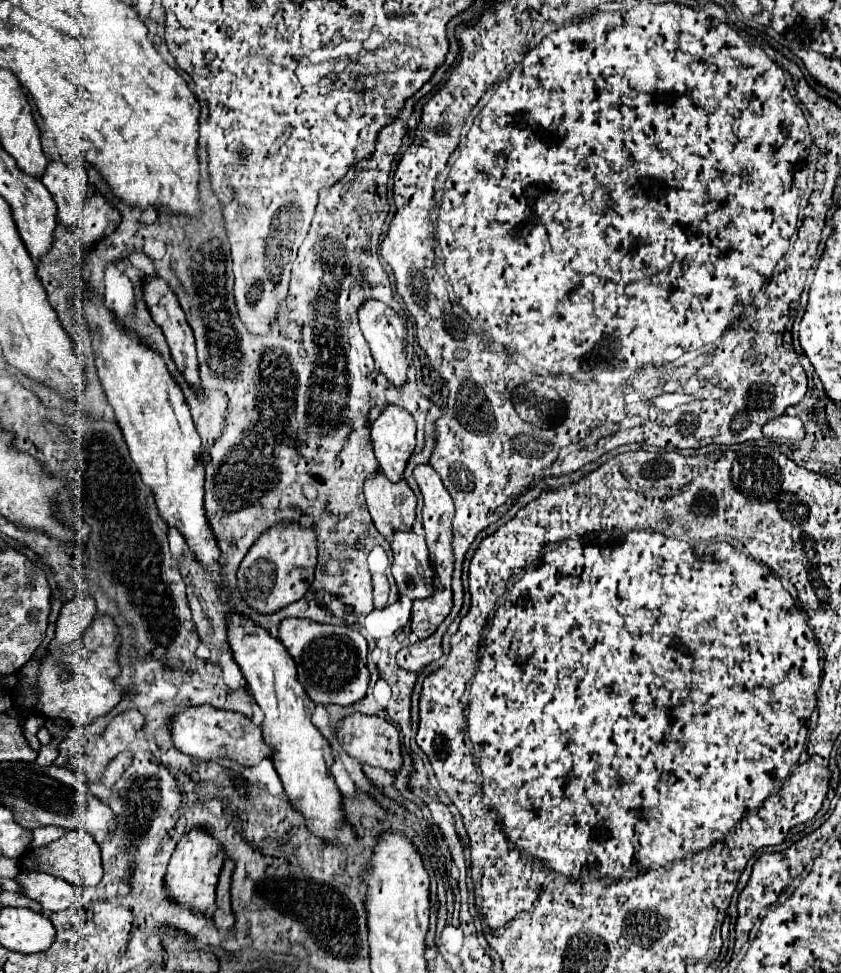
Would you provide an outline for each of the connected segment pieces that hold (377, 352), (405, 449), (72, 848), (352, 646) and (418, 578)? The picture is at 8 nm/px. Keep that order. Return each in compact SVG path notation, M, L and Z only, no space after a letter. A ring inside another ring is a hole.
M365 300L359 306L359 326L363 330L365 340L369 342L371 354L375 358L377 368L395 384L401 386L405 382L405 372L407 372L407 360L405 360L405 340L407 340L407 328L403 318L387 304L379 300Z
M387 404L371 424L371 440L379 470L397 482L403 476L405 464L415 448L415 420L397 404Z
M69 830L61 836L61 840L55 840L53 844L47 844L45 850L39 848L41 852L27 852L25 856L21 856L19 866L21 870L35 870L35 872L47 872L51 876L63 878L71 884L79 884L79 886L95 886L101 882L103 876L103 868L101 868L101 848L99 844L93 840L93 836L83 830ZM43 858L47 860L43 866Z
M285 618L279 624L279 638L297 664L297 676L315 704L349 706L367 692L367 642L349 626L325 626L307 618Z
M393 532L393 578L401 594L415 598L425 598L433 590L433 570L429 564L429 552L425 538L417 532Z

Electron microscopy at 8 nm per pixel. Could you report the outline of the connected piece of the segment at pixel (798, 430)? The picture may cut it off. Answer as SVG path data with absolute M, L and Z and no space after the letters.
M783 414L781 418L773 418L763 426L763 434L767 438L783 438L783 440L801 440L805 436L803 422L797 416Z

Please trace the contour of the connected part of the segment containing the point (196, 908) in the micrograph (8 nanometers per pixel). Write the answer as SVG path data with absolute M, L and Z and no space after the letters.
M193 830L185 834L177 844L167 866L167 874L163 882L167 900L193 910L197 916L205 916L209 906L213 906L215 902L215 886L217 886L217 876L223 866L223 860L225 860L223 848L207 832Z

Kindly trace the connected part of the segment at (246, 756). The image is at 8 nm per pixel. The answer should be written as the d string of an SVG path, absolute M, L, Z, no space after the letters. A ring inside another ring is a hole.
M209 704L205 706L189 706L185 710L179 710L177 714L169 716L169 730L171 730L171 740L173 746L189 756L197 756L203 760L211 760L217 756L225 756L225 758L233 758L239 764L245 766L255 766L261 762L261 758L269 758L271 750L263 744L261 738L261 728L257 728L251 720L247 720L245 716L237 714L237 712L229 712L229 710L219 710L213 708ZM231 726L239 726L241 734L235 736Z

